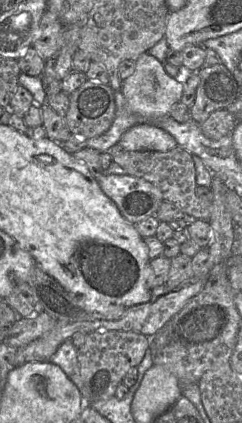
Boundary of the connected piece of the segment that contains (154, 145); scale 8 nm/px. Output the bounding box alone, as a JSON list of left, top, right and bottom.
[118,123,177,152]

